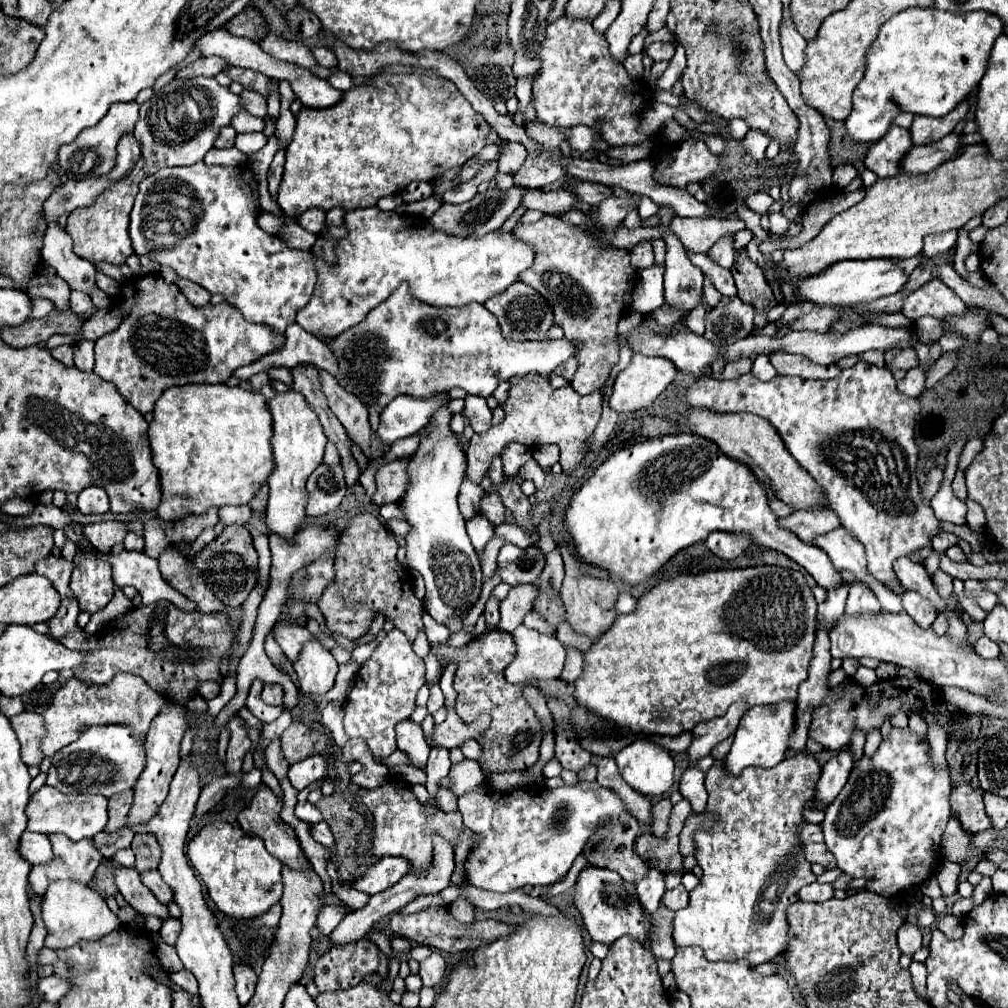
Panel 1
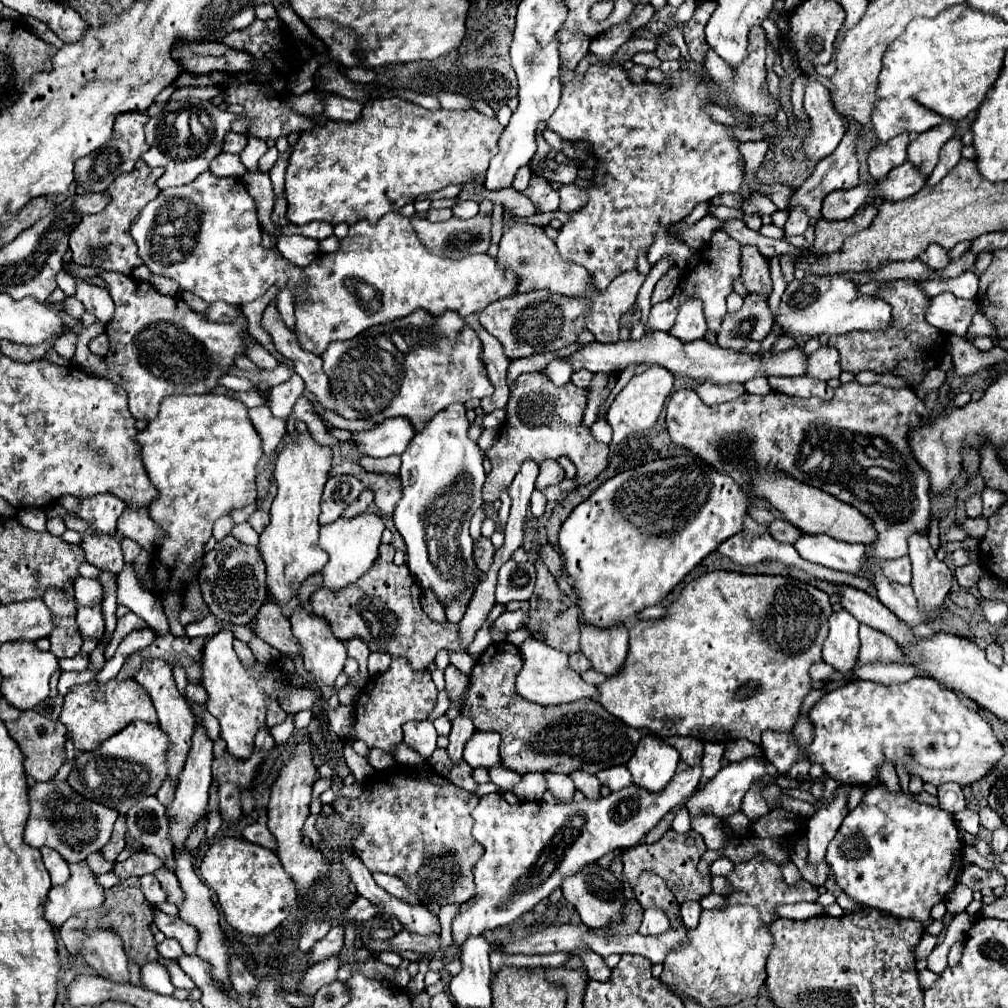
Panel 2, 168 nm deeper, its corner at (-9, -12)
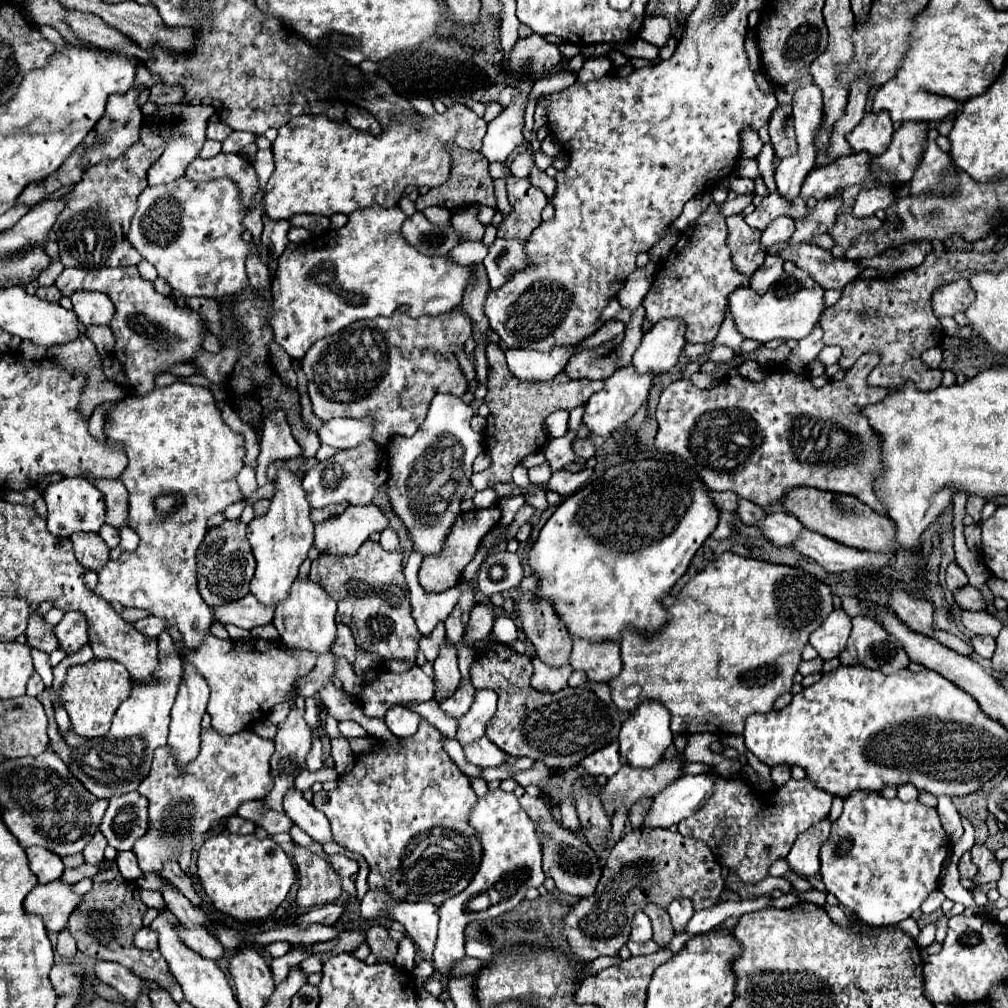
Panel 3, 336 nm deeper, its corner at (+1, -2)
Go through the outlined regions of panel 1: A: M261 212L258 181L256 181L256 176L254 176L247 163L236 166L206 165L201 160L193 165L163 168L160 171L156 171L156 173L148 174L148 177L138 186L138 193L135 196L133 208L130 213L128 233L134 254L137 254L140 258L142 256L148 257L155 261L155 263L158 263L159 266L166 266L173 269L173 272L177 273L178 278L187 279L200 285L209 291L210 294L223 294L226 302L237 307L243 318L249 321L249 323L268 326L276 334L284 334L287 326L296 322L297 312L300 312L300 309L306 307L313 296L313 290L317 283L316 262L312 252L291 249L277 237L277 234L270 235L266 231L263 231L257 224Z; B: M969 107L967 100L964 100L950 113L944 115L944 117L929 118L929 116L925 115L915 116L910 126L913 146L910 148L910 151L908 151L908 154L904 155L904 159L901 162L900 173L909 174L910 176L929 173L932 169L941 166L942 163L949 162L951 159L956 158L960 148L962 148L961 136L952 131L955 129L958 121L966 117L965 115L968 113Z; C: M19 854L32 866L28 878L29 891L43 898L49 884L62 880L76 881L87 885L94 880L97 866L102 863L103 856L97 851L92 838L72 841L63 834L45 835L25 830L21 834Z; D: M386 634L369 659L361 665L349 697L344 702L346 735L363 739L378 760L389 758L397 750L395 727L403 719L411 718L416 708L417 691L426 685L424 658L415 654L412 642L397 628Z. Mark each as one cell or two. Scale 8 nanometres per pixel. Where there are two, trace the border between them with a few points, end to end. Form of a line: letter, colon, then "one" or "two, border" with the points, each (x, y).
A: one
B: two, border (951, 132), (934, 142), (913, 145)
C: two, border (48, 836), (53, 853), (52, 859), (44, 864), (37, 863), (32, 866)
D: one

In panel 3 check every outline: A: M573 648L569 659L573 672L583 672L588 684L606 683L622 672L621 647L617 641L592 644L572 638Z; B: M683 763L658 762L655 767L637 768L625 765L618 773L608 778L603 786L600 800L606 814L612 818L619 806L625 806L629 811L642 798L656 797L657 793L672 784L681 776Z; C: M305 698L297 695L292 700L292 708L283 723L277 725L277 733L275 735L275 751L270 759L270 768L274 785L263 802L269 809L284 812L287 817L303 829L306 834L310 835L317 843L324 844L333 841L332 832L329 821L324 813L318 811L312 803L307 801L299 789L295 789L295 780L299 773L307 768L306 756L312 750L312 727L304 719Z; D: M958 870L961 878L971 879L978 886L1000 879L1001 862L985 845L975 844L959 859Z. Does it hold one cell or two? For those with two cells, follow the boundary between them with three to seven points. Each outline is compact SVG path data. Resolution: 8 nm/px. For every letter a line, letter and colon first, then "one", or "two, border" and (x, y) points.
A: one
B: one
C: two, border (294, 787), (292, 786), (283, 795), (280, 802), (283, 811)
D: two, border (969, 851), (970, 859), (976, 868), (972, 879)

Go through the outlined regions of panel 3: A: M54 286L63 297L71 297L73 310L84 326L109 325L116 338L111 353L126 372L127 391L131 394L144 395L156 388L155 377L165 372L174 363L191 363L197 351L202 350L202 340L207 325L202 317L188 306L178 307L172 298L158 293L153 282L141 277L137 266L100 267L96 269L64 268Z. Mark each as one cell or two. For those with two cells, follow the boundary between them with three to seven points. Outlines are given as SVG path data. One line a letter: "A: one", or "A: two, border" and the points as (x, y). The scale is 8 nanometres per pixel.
A: two, border (70, 296), (76, 290), (81, 289), (102, 292), (115, 309), (109, 322), (110, 325)

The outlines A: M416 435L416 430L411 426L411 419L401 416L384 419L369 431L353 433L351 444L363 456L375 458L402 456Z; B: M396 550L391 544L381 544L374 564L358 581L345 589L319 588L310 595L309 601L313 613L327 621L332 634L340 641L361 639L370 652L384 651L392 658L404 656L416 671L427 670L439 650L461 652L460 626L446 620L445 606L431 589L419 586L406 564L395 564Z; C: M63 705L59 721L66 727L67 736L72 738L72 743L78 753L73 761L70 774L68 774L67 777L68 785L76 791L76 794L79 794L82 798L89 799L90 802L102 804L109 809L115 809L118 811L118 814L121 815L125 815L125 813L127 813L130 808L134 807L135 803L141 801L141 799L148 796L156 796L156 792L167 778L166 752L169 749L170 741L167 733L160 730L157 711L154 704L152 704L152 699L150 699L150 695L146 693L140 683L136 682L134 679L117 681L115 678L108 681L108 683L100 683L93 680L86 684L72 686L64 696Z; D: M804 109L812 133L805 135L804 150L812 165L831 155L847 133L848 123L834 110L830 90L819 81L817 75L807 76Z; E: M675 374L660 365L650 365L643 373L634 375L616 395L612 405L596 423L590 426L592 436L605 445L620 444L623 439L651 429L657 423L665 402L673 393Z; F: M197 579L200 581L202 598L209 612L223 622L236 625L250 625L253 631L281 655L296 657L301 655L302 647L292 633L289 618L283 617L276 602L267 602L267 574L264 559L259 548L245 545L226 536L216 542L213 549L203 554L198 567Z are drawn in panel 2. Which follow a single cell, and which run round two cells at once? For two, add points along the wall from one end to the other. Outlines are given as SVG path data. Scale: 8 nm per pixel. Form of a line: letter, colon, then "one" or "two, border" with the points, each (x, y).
A: one
B: two, border (423, 589), (420, 592), (421, 608), (434, 621), (447, 621)
C: two, border (158, 724), (140, 719), (133, 720), (118, 732), (106, 737), (93, 750), (78, 753)
D: one
E: two, border (607, 412), (605, 419), (612, 432), (611, 444)
F: two, border (266, 602), (259, 608), (250, 624)

